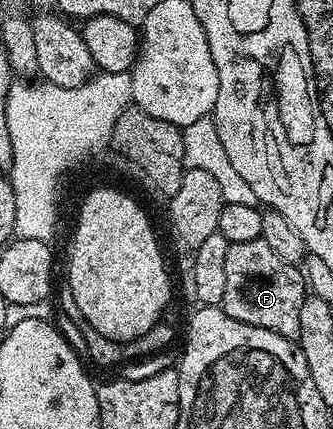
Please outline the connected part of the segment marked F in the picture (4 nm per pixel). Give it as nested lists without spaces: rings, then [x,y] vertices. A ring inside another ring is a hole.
[[[262,238],[230,244],[228,258],[224,260],[222,310],[228,313],[228,317],[236,317],[236,321],[297,340],[300,333],[300,305],[304,305],[308,288],[305,277],[296,268],[293,262],[277,256]]]

